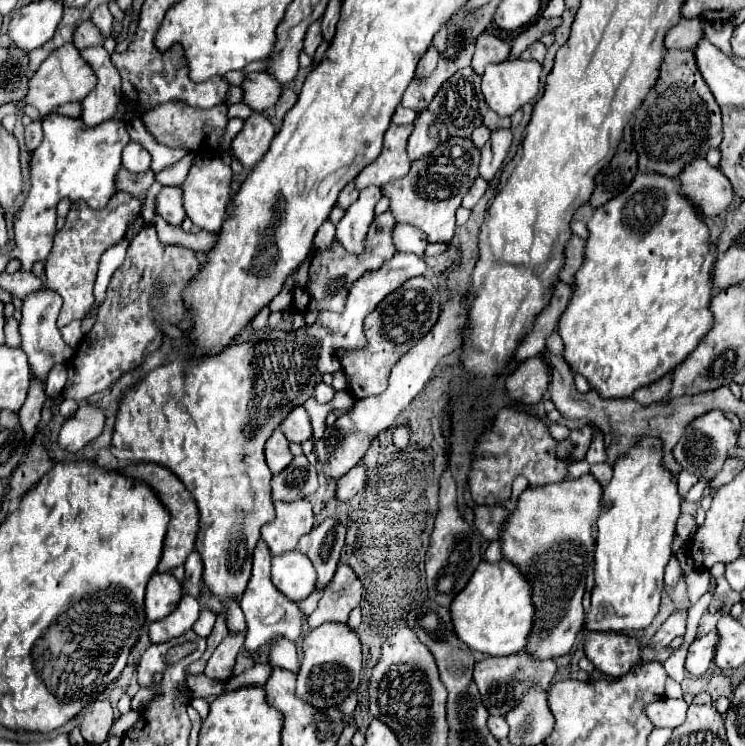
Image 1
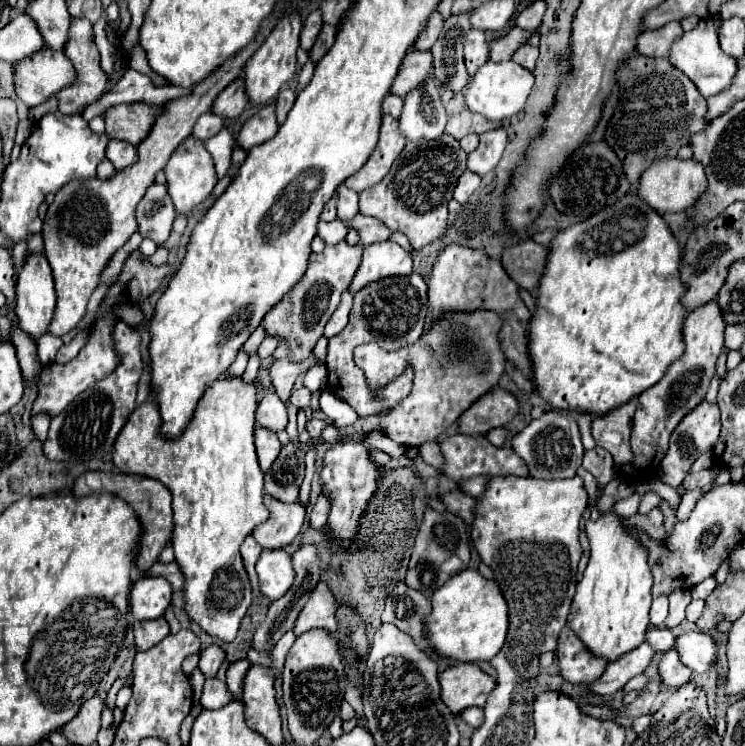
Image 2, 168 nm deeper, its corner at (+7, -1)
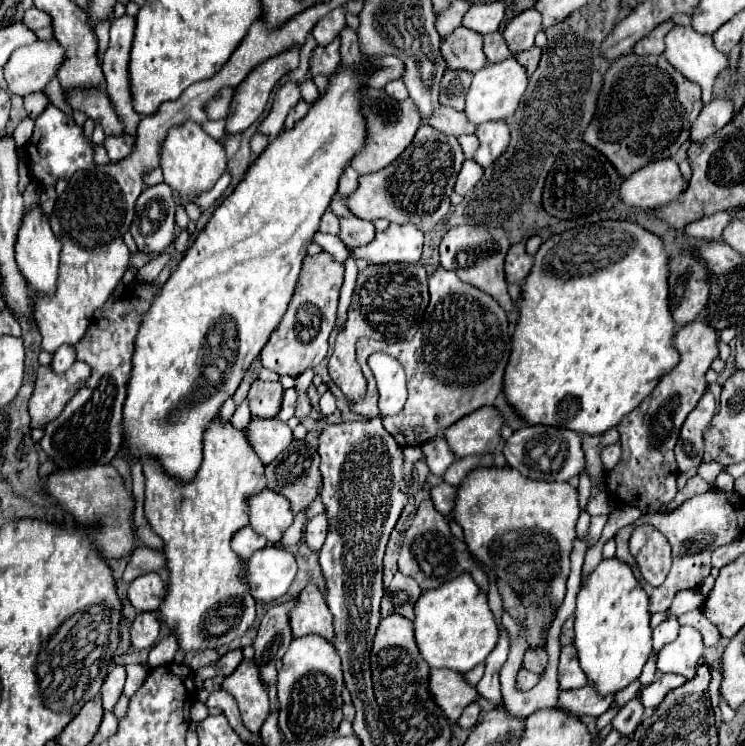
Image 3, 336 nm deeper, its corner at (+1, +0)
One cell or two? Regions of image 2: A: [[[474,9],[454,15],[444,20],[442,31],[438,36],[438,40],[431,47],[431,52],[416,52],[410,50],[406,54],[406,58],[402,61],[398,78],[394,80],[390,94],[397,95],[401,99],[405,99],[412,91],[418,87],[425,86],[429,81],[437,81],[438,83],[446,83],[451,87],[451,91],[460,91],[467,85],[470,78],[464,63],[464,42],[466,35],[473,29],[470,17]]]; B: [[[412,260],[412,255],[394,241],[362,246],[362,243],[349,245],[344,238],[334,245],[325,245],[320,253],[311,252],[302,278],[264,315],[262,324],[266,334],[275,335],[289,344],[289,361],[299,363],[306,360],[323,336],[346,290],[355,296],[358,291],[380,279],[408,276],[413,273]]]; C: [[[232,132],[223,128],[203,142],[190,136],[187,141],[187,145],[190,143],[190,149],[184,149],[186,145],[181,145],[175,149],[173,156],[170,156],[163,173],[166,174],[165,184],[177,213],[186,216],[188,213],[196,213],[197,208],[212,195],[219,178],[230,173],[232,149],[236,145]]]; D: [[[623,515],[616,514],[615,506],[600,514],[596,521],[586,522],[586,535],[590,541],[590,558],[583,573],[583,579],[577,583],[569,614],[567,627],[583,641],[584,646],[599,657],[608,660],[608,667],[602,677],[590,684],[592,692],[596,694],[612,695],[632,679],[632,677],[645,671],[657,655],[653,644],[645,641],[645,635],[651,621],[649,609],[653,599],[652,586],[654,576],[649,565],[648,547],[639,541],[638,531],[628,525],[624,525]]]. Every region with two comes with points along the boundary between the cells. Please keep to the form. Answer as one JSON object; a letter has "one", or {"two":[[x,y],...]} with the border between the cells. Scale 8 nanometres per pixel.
{"A":{"two":[[431,52],[432,66],[435,80]]},"B":{"two":[[365,246],[360,264],[353,274],[348,287],[349,289]]},"C":{"two":[[203,142],[203,146],[211,156],[215,172],[219,177]]},"D":{"two":[[644,641],[626,652],[608,662]]}}

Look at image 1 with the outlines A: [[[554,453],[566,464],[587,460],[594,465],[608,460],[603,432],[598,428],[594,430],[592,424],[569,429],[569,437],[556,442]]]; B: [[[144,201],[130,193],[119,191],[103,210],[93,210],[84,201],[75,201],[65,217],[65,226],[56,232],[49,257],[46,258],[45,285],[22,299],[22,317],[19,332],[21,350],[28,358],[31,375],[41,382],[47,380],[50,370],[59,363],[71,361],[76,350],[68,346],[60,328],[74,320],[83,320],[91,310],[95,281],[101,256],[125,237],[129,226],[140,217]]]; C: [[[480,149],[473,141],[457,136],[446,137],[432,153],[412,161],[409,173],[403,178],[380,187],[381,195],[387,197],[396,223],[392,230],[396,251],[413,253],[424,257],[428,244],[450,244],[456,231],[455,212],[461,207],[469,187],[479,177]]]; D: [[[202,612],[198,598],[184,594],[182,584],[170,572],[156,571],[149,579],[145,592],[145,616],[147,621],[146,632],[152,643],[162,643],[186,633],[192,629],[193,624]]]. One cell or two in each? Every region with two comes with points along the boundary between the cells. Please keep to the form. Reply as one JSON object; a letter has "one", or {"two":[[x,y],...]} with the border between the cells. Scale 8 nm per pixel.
{"A":{"two":[[593,429],[591,441],[585,452],[584,459]]},"B":{"two":[[45,285],[54,289],[61,297],[62,304],[56,320],[56,325],[59,328]]},"C":{"two":[[396,223],[400,221],[415,225],[424,234],[428,243]]},"D":{"two":[[184,594],[171,613],[147,623]]}}

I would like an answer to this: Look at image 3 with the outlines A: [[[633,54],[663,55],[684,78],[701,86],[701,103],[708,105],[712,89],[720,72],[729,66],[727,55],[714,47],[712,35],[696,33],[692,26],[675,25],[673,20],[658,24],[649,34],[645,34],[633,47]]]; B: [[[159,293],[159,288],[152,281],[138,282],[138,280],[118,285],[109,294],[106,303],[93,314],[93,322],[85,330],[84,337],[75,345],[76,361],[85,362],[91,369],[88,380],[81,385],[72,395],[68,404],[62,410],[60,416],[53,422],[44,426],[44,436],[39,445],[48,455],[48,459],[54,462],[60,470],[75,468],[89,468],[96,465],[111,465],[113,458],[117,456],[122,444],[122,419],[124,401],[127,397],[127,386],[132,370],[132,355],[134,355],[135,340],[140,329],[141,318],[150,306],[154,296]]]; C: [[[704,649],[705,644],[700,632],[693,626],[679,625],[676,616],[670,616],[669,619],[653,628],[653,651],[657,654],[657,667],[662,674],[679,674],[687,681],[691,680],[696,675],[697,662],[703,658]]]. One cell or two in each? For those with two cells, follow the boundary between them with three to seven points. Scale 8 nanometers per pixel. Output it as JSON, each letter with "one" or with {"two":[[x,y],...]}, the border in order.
{"A":{"two":[[674,24],[664,36],[663,54]]},"B":"one","C":{"two":[[679,625],[675,637],[668,641],[657,653]]}}

